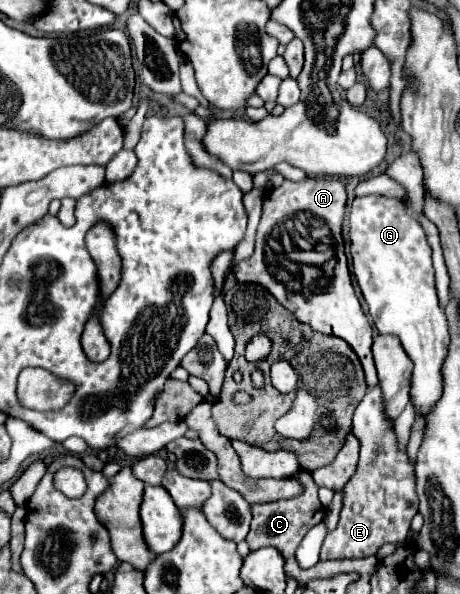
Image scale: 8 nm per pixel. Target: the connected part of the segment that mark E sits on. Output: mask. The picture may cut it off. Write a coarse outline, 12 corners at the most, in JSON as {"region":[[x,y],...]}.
{"region":[[379,386],[353,414],[359,464],[321,560],[407,538],[415,468]]}

